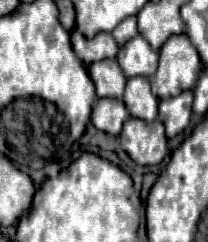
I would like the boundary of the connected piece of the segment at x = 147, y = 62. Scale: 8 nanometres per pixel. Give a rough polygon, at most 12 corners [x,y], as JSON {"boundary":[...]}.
{"boundary":[[141,34],[117,62],[127,78],[153,76],[159,54]]}

